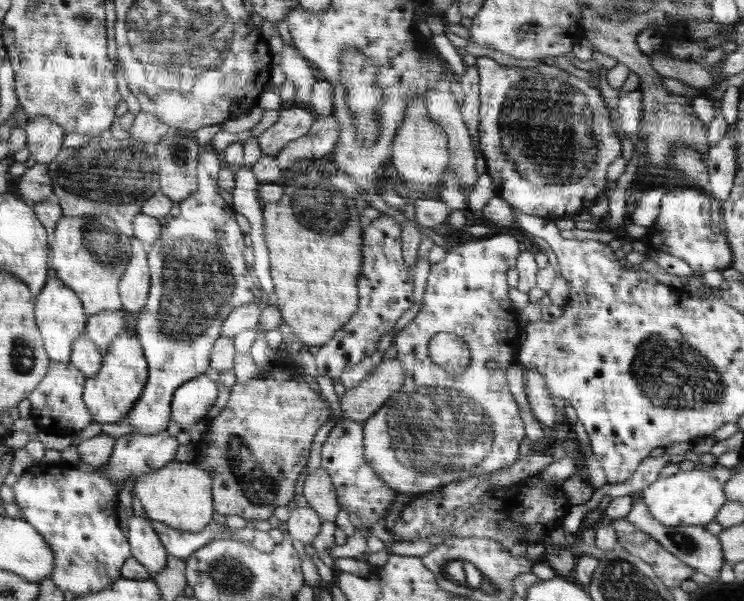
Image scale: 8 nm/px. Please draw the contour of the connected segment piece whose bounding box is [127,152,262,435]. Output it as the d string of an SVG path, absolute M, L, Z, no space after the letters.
M214 152L202 154L198 164L198 190L180 201L178 208L180 214L163 223L160 238L149 246L150 296L139 317L137 329L149 361L150 382L133 412L127 416L135 434L156 435L166 431L172 418L173 396L182 384L208 371L213 345L220 339L221 327L230 312L250 302L262 303L262 290L254 286L254 278L248 276L248 268L244 264L244 234L236 224L234 210L218 194L218 186L214 182Z

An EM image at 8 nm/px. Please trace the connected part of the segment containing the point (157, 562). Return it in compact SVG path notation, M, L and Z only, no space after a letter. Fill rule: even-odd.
M135 514L129 520L130 540L134 545L134 558L138 558L146 568L150 568L150 579L158 576L169 560L169 551L161 543L161 538L147 516L143 518Z

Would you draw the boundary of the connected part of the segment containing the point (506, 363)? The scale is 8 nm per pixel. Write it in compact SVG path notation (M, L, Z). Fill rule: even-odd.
M500 234L464 241L446 250L444 259L431 265L420 310L406 328L399 330L393 343L398 351L395 360L406 374L406 380L380 410L363 423L366 460L374 473L396 492L416 496L430 490L442 490L442 486L478 475L491 475L510 468L516 462L520 442L526 436L521 410L518 410L506 382L506 370L520 364L519 335L522 327L519 314L508 298L508 284L502 280L502 274L517 266L519 254L517 238ZM441 333L456 334L470 349L470 364L456 377L449 378L449 374L429 358L430 342Z

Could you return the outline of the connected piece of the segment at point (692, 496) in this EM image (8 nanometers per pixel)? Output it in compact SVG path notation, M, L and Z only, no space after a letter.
M706 470L679 471L672 476L659 476L639 496L653 517L666 526L707 525L717 518L718 512L727 503L725 488Z

